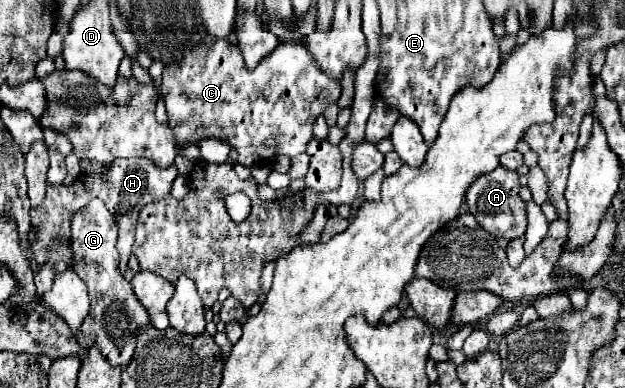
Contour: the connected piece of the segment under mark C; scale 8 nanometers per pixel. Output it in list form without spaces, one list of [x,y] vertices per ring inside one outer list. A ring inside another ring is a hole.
[[[216,38],[210,44],[202,42],[180,62],[166,66],[160,90],[168,110],[168,124],[180,146],[188,142],[198,144],[202,138],[218,138],[228,142],[238,152],[238,162],[244,166],[252,166],[254,162],[268,162],[280,154],[288,154],[292,158],[306,152],[306,144],[314,138],[312,124],[316,116],[320,116],[324,108],[330,102],[336,102],[342,94],[340,80],[332,80],[302,44],[282,42],[274,54],[268,54],[254,70],[248,70],[240,48],[230,44],[226,38]]]

